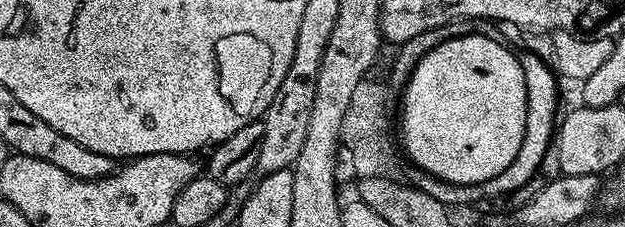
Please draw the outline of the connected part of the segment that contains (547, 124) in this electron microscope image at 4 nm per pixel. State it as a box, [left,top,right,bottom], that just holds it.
[495,53,559,187]

